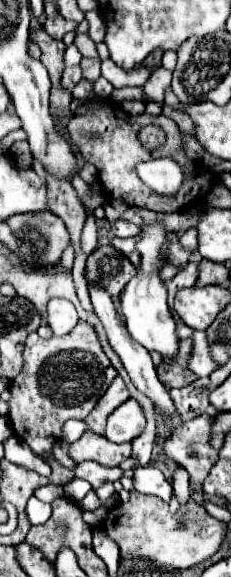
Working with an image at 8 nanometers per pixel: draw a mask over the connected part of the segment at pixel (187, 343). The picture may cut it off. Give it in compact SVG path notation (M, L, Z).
M191 337L183 339L179 357L175 361L163 361L163 365L157 369L159 379L167 389L185 387L197 379L197 375L187 367L187 359L191 357L191 347L193 347L193 339Z

